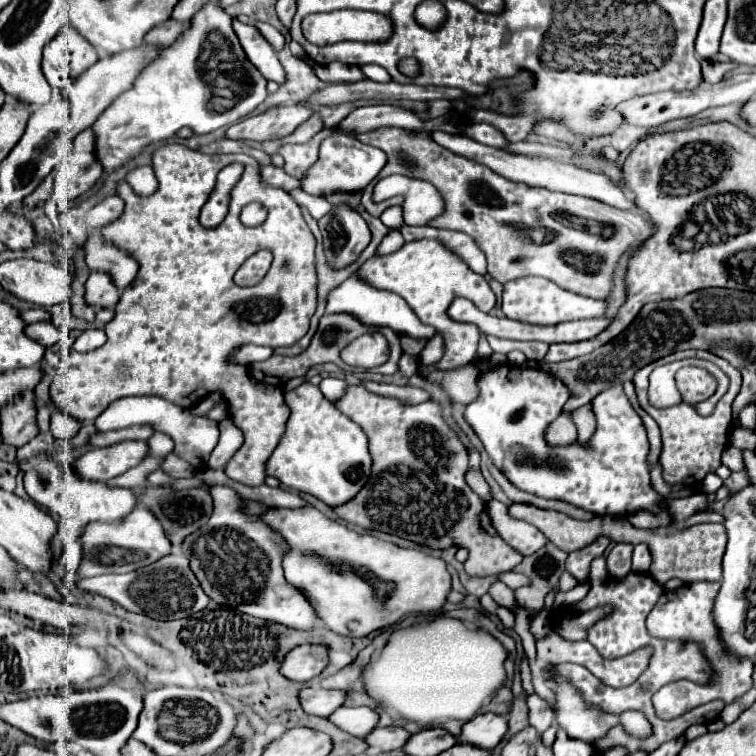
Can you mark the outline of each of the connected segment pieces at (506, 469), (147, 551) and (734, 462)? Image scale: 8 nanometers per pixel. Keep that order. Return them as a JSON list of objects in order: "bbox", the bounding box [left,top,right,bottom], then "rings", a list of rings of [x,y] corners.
[{"bbox":[463,364,707,524],"rings":[[[499,364],[499,366],[493,366],[487,372],[481,372],[477,376],[477,388],[479,388],[479,396],[471,404],[465,406],[463,418],[479,436],[491,462],[519,490],[541,496],[541,498],[559,498],[559,500],[565,500],[573,506],[589,510],[593,514],[607,512],[611,516],[629,516],[637,510],[659,512],[663,506],[671,506],[671,512],[675,514],[675,524],[685,520],[693,512],[707,508],[705,494],[691,494],[687,498],[669,500],[669,498],[655,494],[655,490],[651,490],[649,468],[645,464],[645,456],[649,452],[645,426],[643,426],[639,414],[629,404],[621,384],[613,384],[611,388],[603,390],[592,401],[597,423],[595,446],[573,442],[569,446],[559,446],[559,448],[551,446],[545,440],[545,432],[547,432],[549,424],[561,414],[561,398],[567,398],[567,386],[557,376],[545,374],[539,368],[521,368],[521,366],[517,368],[513,364]]]},{"bbox":[77,506,171,578],"rings":[[[137,506],[131,518],[127,518],[127,522],[119,522],[119,526],[93,522],[91,526],[85,528],[81,540],[83,540],[83,562],[77,570],[79,578],[111,572],[115,574],[133,572],[171,554],[171,542],[163,532],[163,526],[155,518],[155,514],[145,506]]]},{"bbox":[721,446,745,470],"rings":[[[729,446],[725,452],[723,452],[723,456],[721,456],[721,462],[729,468],[729,470],[743,470],[745,468],[745,464],[743,464],[743,458],[741,458],[741,450],[739,448],[735,448],[735,446]]]}]

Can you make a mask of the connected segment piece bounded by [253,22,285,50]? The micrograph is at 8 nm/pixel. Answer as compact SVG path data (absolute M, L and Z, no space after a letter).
M255 22L253 24L261 34L263 34L263 38L275 48L275 50L281 50L283 48L283 44L285 44L285 40L283 40L283 36L281 36L281 32L279 30L275 30L271 24L265 24L265 22Z

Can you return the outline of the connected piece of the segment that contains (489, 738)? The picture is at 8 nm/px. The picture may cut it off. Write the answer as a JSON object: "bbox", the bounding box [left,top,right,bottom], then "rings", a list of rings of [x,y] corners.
{"bbox":[457,714,507,750],"rings":[[[479,714],[473,720],[469,720],[461,734],[457,736],[459,744],[471,744],[477,748],[485,748],[485,750],[493,750],[503,734],[507,732],[507,720],[499,714]]]}

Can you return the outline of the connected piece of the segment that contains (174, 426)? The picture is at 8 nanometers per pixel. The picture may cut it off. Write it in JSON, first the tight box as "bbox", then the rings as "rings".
{"bbox":[95,396,219,470],"rings":[[[139,396],[119,398],[119,400],[111,402],[95,420],[95,426],[99,432],[119,430],[119,428],[127,428],[127,426],[141,426],[141,424],[151,424],[153,430],[171,436],[171,440],[175,442],[173,452],[181,460],[189,462],[195,470],[207,468],[207,458],[219,440],[219,428],[217,428],[215,420],[193,416],[189,410],[183,410],[171,402],[163,402],[163,398],[147,398],[147,396],[143,396],[143,398],[139,398]]]}

